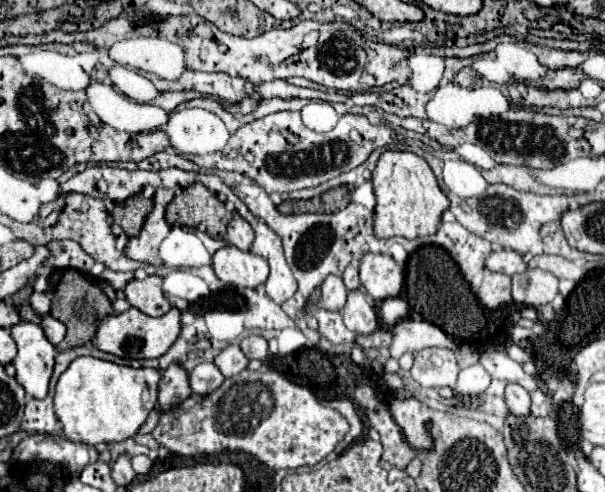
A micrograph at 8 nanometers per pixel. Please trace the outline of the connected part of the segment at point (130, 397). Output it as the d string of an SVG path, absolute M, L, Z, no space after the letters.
M80 357L70 363L70 367L60 375L56 383L54 395L54 413L62 421L62 433L70 441L98 445L98 443L114 443L126 441L128 437L136 435L138 429L144 425L150 409L158 403L158 381L160 373L156 369L132 369L126 365L116 365L110 361L102 361L96 357Z

